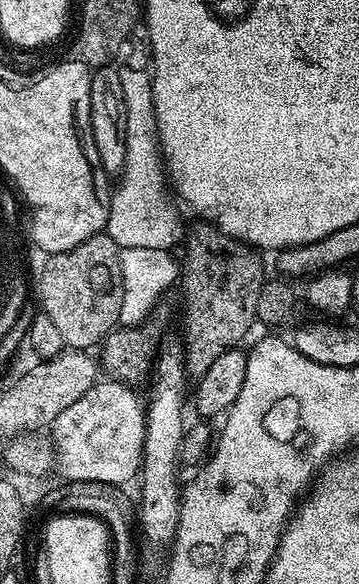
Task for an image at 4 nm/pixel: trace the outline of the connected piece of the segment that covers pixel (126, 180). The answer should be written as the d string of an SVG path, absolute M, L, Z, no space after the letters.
M134 67L123 68L120 72L120 88L124 90L126 112L124 130L126 154L124 167L110 195L108 223L104 230L116 242L119 250L130 247L152 247L170 251L174 249L173 245L178 240L179 244L184 237L182 221L178 218L173 203L170 202L168 179L164 174L164 159L160 154L158 128L154 122L156 113L151 80L151 74L139 72Z

